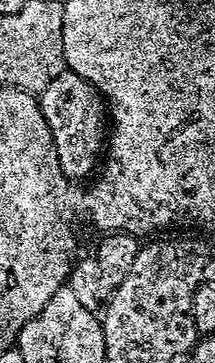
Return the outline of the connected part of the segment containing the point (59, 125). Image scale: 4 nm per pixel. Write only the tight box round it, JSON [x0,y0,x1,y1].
[38,69,106,177]

